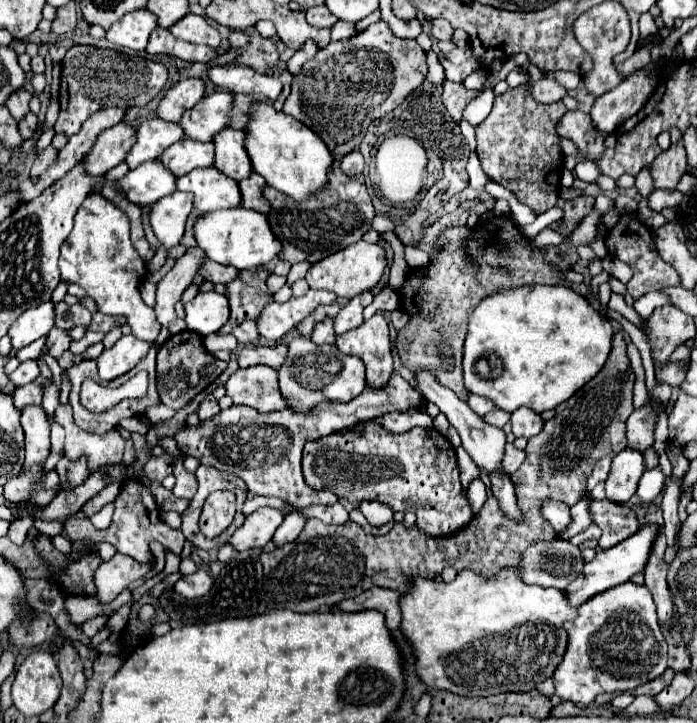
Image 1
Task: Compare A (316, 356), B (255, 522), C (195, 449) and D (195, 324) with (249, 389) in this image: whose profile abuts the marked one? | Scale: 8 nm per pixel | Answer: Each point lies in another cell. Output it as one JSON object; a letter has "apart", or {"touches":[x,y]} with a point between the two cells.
{"A":{"touches":[280,390]},"B":"apart","C":{"touches":[258,410]},"D":"apart"}

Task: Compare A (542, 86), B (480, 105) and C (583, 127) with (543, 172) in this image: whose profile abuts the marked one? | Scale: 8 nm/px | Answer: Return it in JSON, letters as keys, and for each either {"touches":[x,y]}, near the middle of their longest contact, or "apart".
{"A":{"touches":[539,101]},"B":{"touches":[488,114]},"C":{"touches":[557,123]}}

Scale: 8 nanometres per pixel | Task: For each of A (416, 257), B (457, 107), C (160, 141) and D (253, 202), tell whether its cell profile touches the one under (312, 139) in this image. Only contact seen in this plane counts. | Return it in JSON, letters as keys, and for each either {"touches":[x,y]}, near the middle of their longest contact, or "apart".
{"A":"apart","B":"apart","C":"apart","D":{"touches":[261,176]}}

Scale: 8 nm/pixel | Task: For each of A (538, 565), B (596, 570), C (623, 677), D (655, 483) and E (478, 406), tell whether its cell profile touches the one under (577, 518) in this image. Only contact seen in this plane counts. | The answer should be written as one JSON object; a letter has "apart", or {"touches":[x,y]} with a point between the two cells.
{"A":{"touches":[562,538]},"B":"apart","C":"apart","D":"apart","E":"apart"}

